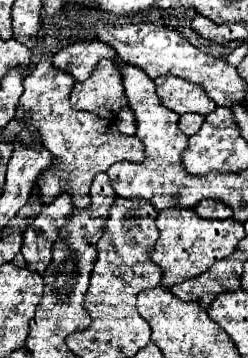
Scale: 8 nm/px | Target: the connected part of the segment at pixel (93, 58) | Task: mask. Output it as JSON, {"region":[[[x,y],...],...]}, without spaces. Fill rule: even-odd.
{"region":[[[99,40],[93,42],[75,42],[63,48],[53,56],[53,66],[69,72],[77,82],[87,80],[91,68],[99,62],[99,58],[113,58],[115,50]]]}

